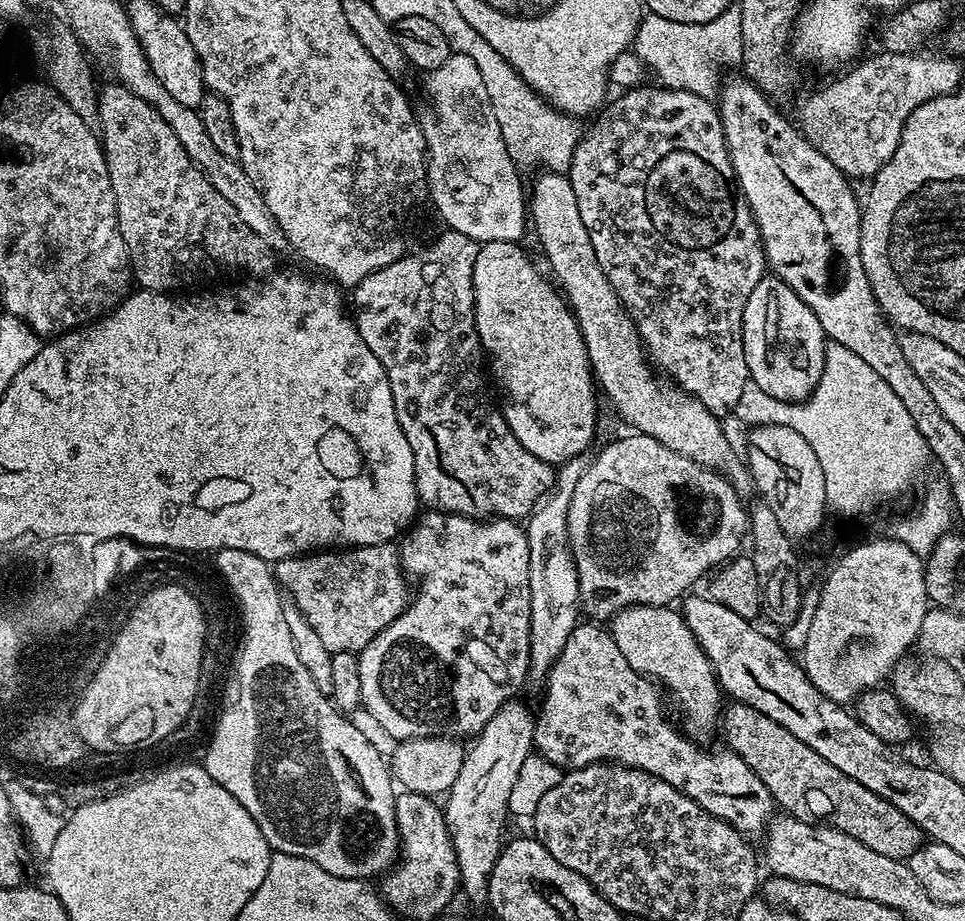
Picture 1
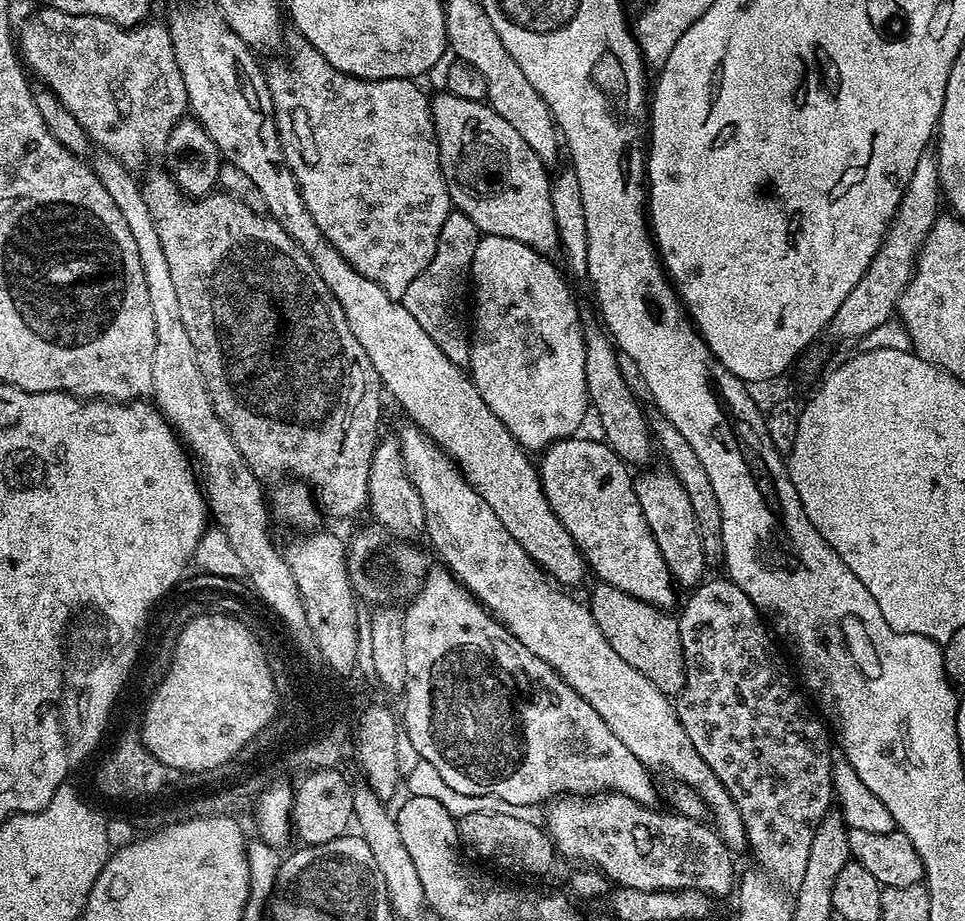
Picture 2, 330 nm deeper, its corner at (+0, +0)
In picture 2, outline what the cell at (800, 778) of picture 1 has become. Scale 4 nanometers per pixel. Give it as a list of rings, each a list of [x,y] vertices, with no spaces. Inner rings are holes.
[[[596,582],[593,586],[590,607],[594,622],[598,622],[598,630],[602,630],[606,642],[614,646],[614,654],[630,662],[630,666],[654,682],[654,686],[658,686],[658,690],[662,690],[665,696],[679,696],[684,688],[684,651],[680,622],[671,611],[655,608],[653,604],[642,602],[603,582]]]

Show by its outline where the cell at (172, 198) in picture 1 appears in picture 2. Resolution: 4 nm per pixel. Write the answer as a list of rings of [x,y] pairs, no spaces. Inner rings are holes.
[[[159,171],[150,173],[142,180],[146,206],[150,210],[150,218],[154,220],[158,239],[162,242],[166,263],[170,266],[170,279],[174,281],[174,290],[178,294],[178,303],[182,310],[182,323],[190,334],[190,342],[194,342],[196,365],[198,370],[202,370],[202,378],[206,382],[206,390],[210,394],[214,410],[218,418],[222,418],[226,430],[232,436],[234,446],[238,446],[241,458],[262,482],[284,482],[289,478],[303,482],[309,489],[314,490],[317,505],[327,515],[329,512],[332,516],[356,516],[360,511],[364,512],[368,507],[367,479],[370,475],[370,458],[381,435],[382,385],[366,350],[362,350],[362,342],[354,338],[342,306],[336,301],[334,294],[330,294],[330,286],[326,286],[326,282],[318,278],[318,270],[314,270],[314,262],[310,262],[302,246],[298,246],[298,242],[294,242],[294,238],[290,238],[290,234],[286,234],[286,230],[282,230],[282,226],[278,226],[278,222],[271,216],[250,210],[249,206],[220,190],[199,199],[186,198],[167,171]]]

